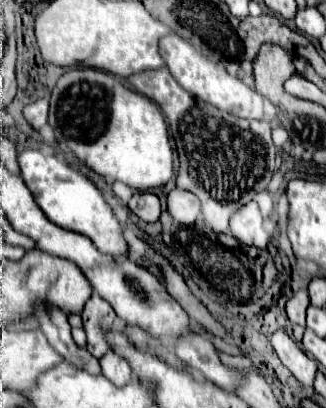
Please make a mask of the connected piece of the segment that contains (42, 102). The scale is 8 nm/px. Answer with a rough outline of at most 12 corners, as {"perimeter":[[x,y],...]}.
{"perimeter":[[35,100],[23,108],[25,120],[39,130],[47,124],[49,102]]}

